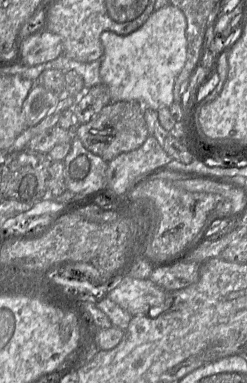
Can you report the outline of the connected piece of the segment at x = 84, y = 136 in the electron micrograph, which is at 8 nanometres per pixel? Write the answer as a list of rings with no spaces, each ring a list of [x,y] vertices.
[[[136,101],[111,102],[85,124],[77,124],[73,134],[84,147],[109,162],[121,153],[139,148],[149,136],[144,107]]]

